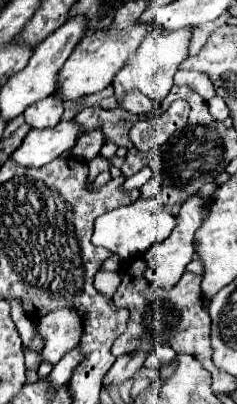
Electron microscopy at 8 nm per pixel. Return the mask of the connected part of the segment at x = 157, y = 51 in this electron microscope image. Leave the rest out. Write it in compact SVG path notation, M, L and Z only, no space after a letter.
M184 27L184 29L178 29L178 31L154 29L140 43L136 59L132 61L132 65L136 67L136 73L138 73L138 89L142 93L148 93L156 103L166 99L166 95L170 93L172 77L178 71L180 63L188 55L188 41L190 41L190 37L192 37L192 27Z

